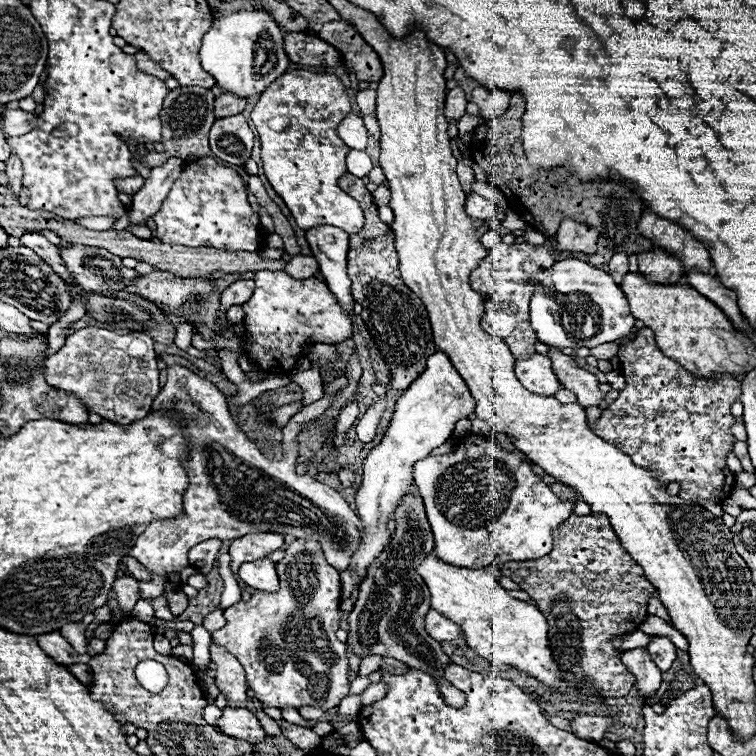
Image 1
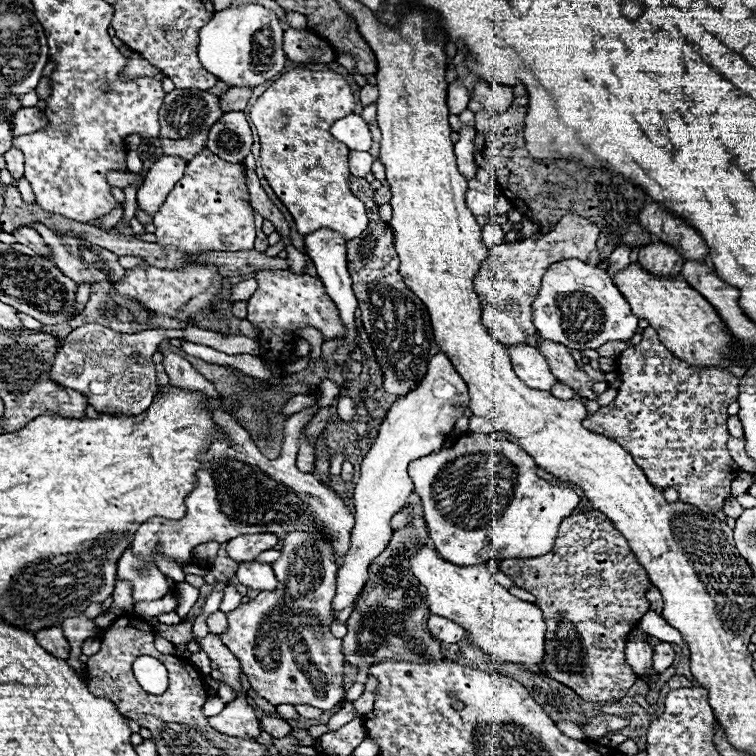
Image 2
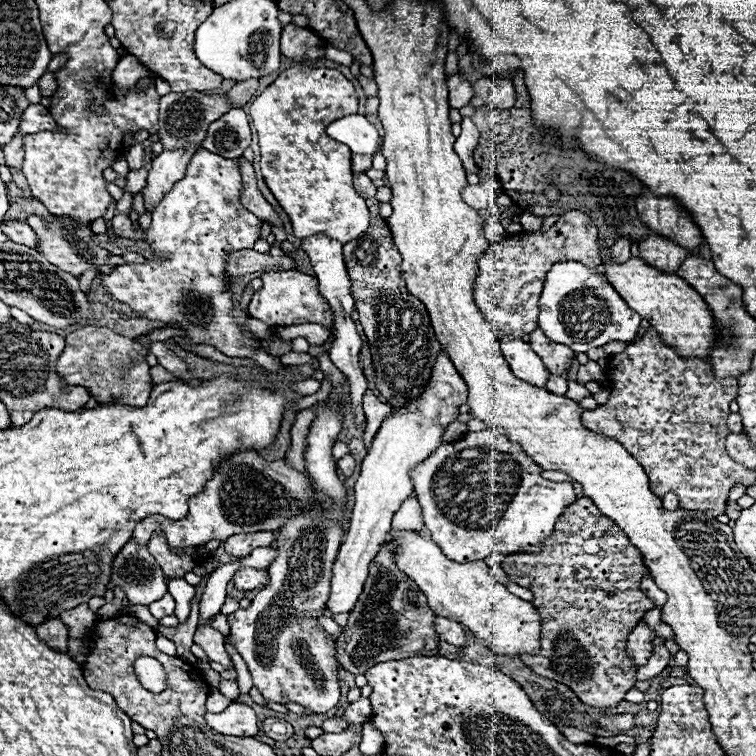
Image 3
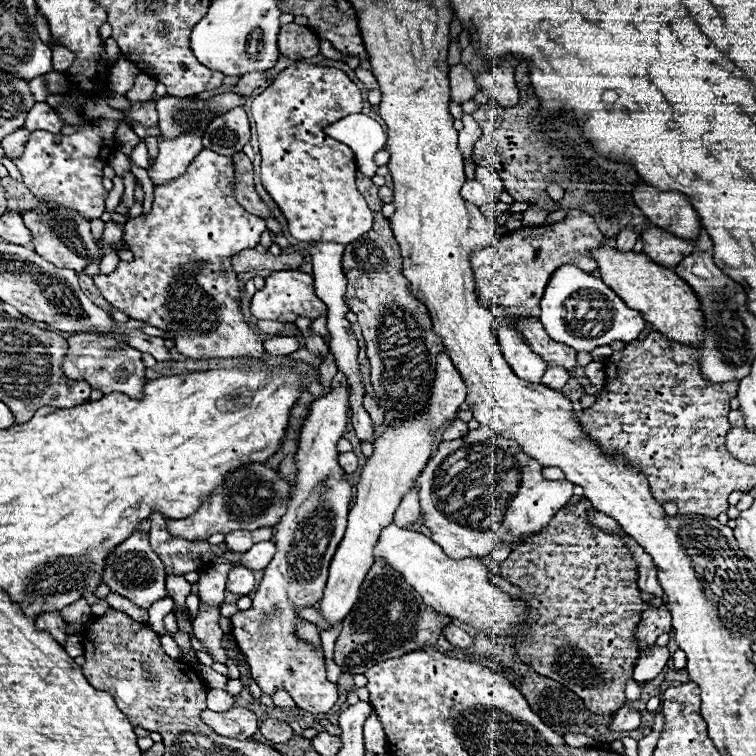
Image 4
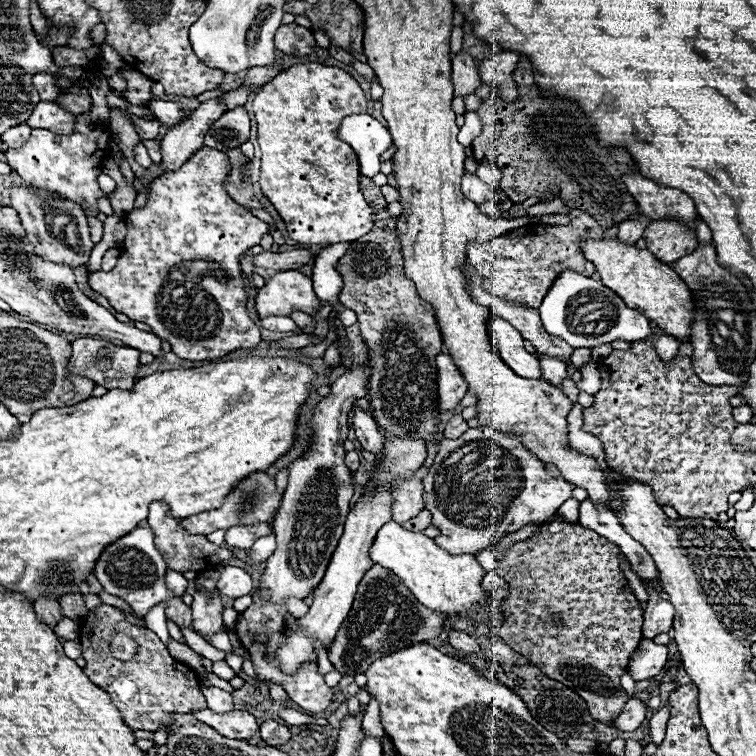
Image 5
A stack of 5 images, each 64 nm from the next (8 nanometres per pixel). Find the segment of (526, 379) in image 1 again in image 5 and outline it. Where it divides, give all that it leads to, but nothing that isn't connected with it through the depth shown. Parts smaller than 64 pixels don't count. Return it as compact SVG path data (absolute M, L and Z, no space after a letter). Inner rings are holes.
M492 316L490 318L490 332L496 342L496 348L502 360L524 378L540 378L540 364L534 354L524 350L524 340L520 333L510 326L504 318Z

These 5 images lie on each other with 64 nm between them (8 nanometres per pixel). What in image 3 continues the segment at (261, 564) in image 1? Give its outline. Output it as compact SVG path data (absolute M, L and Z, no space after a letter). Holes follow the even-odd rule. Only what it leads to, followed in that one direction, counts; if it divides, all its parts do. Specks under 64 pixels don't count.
M240 568L232 582L234 582L234 588L236 590L242 590L242 592L248 592L248 590L254 590L258 586L264 586L268 582L268 572L266 570L254 570L254 568Z

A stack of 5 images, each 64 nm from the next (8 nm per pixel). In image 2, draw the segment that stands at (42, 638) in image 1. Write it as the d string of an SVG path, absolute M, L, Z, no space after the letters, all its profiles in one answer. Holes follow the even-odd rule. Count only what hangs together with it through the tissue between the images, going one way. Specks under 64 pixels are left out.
M60 624L38 630L36 632L36 640L40 642L40 646L46 652L52 652L52 656L60 656L64 660L70 656L70 644L64 638L64 632L62 632L62 626Z

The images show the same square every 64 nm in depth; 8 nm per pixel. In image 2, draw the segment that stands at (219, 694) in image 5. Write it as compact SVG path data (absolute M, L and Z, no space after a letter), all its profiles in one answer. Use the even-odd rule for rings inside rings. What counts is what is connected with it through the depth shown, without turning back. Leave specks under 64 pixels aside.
M214 694L214 696L210 696L210 698L206 700L206 704L204 704L204 714L206 714L206 716L216 716L224 706L226 706L226 704Z

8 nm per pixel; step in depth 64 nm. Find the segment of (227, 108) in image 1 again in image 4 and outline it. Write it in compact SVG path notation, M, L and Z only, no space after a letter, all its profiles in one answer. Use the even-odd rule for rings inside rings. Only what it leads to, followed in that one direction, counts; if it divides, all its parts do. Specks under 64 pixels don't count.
M248 72L248 74L244 74L240 78L240 82L234 88L234 92L242 92L242 96L248 98L248 96L252 96L252 92L256 88L260 88L260 86L264 86L268 82L266 76L268 76L268 72Z

